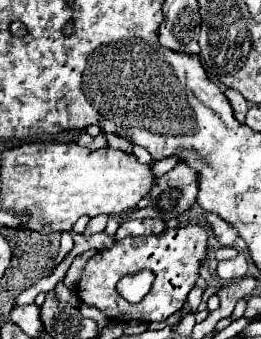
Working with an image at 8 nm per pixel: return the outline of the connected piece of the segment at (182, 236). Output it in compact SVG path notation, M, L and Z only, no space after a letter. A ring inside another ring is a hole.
M187 223L183 227L165 229L159 235L125 237L121 241L115 241L111 249L97 251L87 261L77 287L77 295L85 305L93 305L101 313L117 321L143 321L143 323L165 321L169 315L177 313L185 305L189 291L195 287L199 279L199 267L207 257L207 239L209 229L205 225ZM143 269L153 271L155 281L151 291L139 303L133 305L117 293L115 285L121 277L135 275Z

